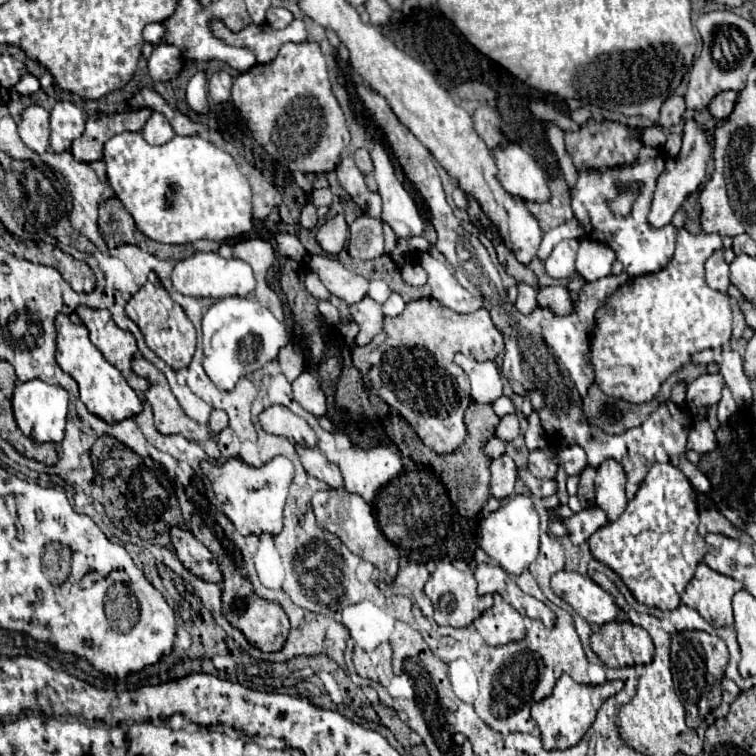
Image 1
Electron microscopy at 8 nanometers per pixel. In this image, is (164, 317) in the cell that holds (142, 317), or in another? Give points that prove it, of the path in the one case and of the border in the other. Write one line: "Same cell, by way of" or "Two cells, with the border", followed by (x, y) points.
Same cell, by way of (153, 318)

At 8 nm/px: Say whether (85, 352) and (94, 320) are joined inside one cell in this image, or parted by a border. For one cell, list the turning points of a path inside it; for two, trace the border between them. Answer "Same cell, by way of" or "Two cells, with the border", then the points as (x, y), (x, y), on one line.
Two cells, with the border (82, 324), (88, 329), (90, 341), (102, 352), (104, 359), (114, 365), (116, 369), (119, 369), (126, 378), (128, 385), (141, 396)

